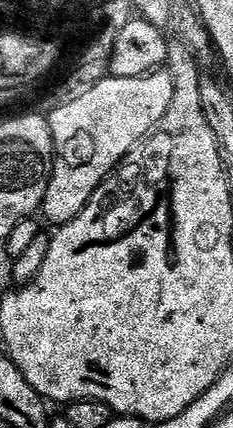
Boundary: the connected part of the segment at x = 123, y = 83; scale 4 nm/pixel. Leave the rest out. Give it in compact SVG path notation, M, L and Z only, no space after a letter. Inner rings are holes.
M161 70L138 78L118 78L109 75L97 85L73 95L69 104L52 108L52 116L47 117L47 122L54 138L56 161L42 205L43 219L48 219L52 226L59 226L78 218L78 214L82 214L82 210L90 202L100 183L107 180L122 162L127 161L128 153L160 123L162 114L166 114L166 106L170 106L170 98L174 98L172 75L167 70Z

